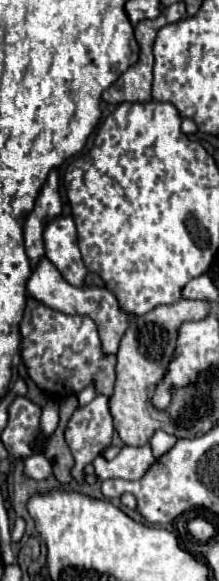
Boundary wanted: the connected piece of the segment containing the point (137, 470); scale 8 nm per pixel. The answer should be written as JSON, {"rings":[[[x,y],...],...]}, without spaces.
{"rings":[[[148,443],[142,447],[128,447],[126,445],[120,449],[120,453],[112,461],[106,461],[102,455],[96,457],[94,469],[102,481],[110,479],[110,477],[136,481],[148,471],[148,467],[154,461],[156,461],[156,457],[152,455],[152,447]]]}

